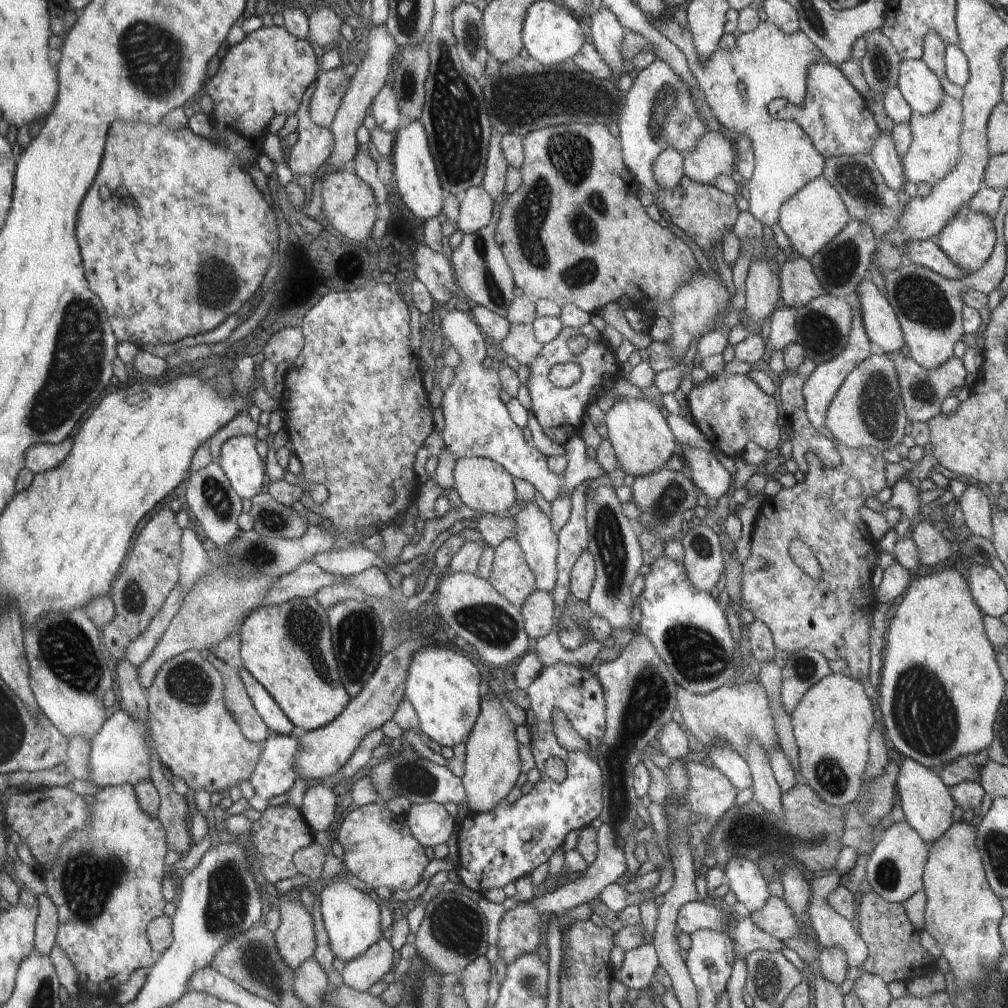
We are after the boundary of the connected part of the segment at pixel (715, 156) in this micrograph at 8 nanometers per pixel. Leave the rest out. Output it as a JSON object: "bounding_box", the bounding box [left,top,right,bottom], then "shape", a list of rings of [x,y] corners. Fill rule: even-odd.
{"bounding_box":[683,131,735,185],"shape":[[[707,131],[695,149],[683,156],[683,172],[695,182],[711,185],[721,174],[732,175],[735,157],[733,136],[725,131]]]}

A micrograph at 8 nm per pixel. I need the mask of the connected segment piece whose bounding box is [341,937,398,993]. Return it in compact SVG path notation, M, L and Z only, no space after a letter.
M383 937L360 957L346 961L341 976L349 988L367 993L372 985L394 968L397 959L388 937Z

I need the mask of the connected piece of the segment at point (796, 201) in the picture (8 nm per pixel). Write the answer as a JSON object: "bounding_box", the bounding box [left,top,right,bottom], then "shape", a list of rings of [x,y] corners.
{"bounding_box":[778,175,850,262],"shape":[[[821,175],[815,180],[810,180],[795,196],[781,205],[778,225],[788,237],[792,250],[809,262],[824,246],[830,244],[847,226],[849,220],[850,216],[840,196]]]}

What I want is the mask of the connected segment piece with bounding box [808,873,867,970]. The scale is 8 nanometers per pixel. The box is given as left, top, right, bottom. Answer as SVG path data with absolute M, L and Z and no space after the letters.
M837 873L831 876L822 876L809 882L814 890L810 908L808 908L808 916L810 916L810 923L817 942L824 948L839 947L843 951L848 970L854 967L860 967L867 960L867 947L862 941L862 938L854 930L850 921L840 916L835 910L826 902L826 897L839 885L840 875Z

